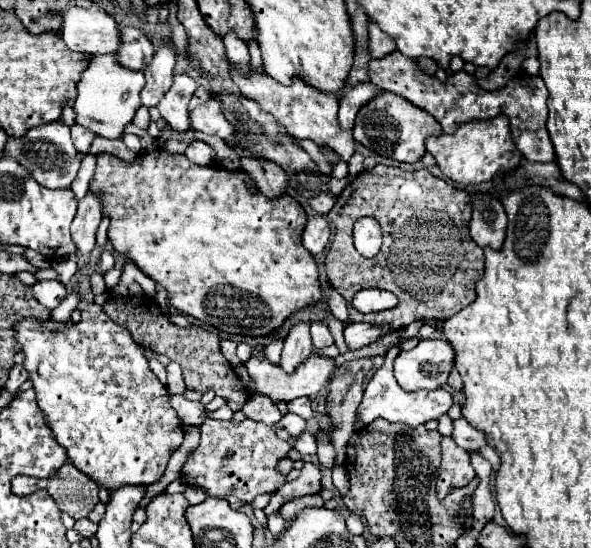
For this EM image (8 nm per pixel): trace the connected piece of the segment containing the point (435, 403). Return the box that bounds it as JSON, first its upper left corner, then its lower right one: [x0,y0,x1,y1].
[356,330,452,428]

